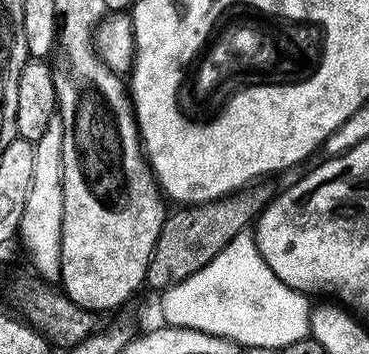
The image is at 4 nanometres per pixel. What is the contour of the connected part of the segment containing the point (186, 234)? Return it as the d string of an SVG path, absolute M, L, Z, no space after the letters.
M269 177L245 187L233 196L199 207L182 207L165 220L148 270L147 286L162 293L208 267L238 235L244 233L281 194L281 180Z

